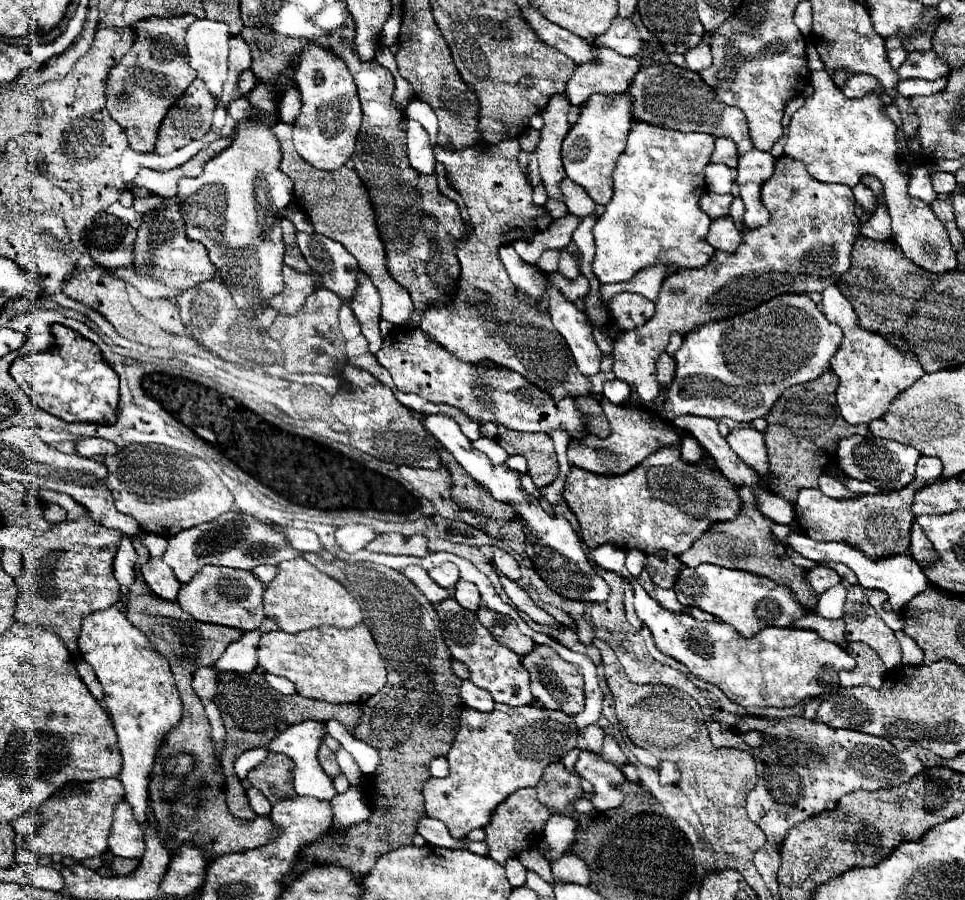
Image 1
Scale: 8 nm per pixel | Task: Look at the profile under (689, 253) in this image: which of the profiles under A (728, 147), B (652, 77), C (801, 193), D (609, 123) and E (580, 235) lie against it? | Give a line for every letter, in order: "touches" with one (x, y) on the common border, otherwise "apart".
A: touches (712, 149)
B: touches (673, 129)
C: touches (695, 268)
D: touches (616, 161)
E: touches (594, 247)

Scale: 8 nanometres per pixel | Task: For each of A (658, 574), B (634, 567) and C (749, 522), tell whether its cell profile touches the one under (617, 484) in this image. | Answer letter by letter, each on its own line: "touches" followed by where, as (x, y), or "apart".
A: touches (664, 550)
B: touches (638, 549)
C: touches (714, 523)

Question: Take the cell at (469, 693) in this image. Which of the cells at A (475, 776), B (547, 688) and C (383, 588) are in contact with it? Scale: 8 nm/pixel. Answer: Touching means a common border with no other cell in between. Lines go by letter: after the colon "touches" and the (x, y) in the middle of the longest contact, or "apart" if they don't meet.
A: touches (482, 711)
B: apart
C: touches (460, 695)

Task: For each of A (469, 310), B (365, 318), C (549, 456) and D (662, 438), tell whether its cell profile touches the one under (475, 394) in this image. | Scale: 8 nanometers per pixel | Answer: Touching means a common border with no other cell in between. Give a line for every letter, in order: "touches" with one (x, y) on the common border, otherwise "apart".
A: touches (534, 383)
B: touches (380, 347)
C: touches (522, 431)
D: touches (583, 439)

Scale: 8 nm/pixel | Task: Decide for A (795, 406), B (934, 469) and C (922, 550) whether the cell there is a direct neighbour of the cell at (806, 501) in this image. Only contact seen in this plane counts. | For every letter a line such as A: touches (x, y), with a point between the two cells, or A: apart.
A: touches (801, 490)
B: touches (921, 481)
C: touches (910, 537)

